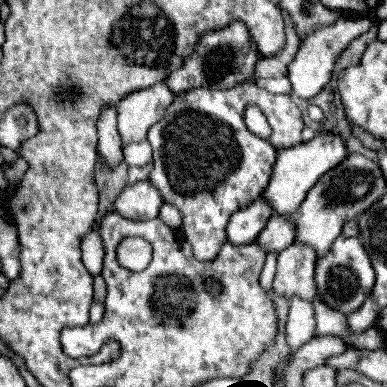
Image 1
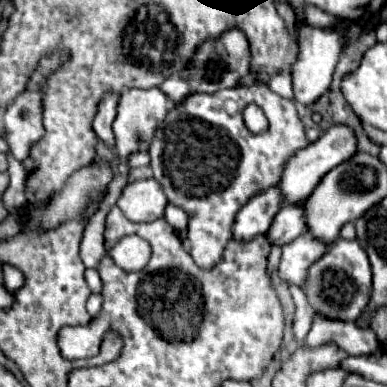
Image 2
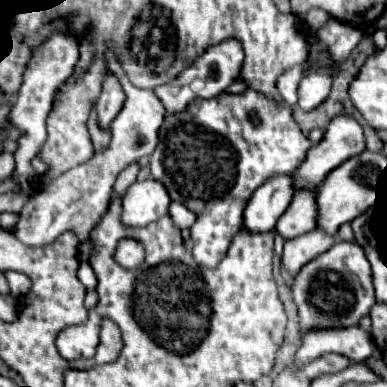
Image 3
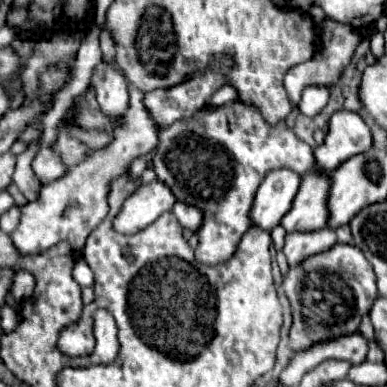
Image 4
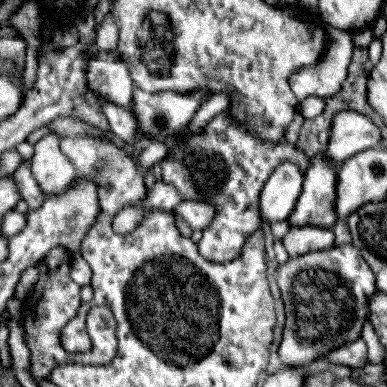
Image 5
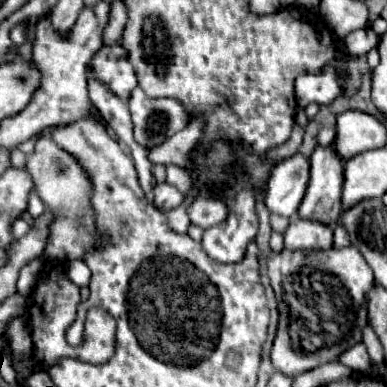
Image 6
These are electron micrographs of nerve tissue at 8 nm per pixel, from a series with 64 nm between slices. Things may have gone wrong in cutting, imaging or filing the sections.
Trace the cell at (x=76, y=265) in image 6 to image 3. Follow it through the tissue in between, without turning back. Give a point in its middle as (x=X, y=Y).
(x=88, y=276)

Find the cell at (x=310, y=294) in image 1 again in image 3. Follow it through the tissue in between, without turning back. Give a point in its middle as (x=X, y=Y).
(x=308, y=247)

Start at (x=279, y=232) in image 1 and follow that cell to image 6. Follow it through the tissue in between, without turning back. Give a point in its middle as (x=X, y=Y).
(x=322, y=201)

